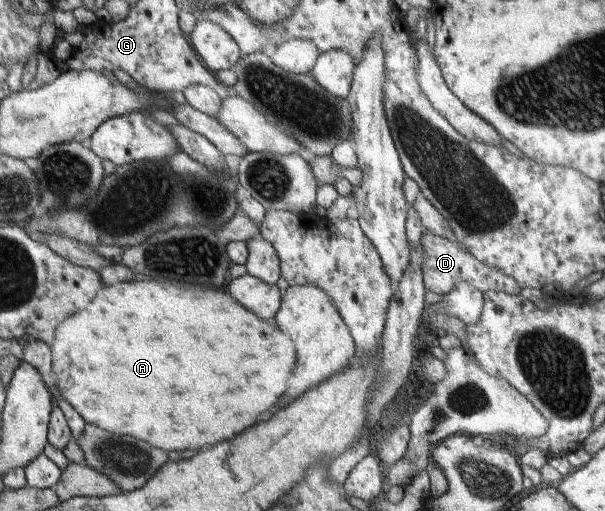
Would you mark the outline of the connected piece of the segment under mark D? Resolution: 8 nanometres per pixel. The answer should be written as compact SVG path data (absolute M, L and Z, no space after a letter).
M425 231L422 242L423 252L425 253L423 276L427 291L448 295L456 287L456 284L465 281L484 294L489 291L503 291L510 295L520 295L520 292L522 292L521 285L512 276L509 276L500 268L478 260L462 245L459 246L458 240L448 239Z

